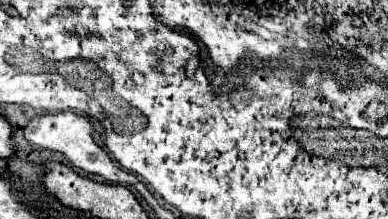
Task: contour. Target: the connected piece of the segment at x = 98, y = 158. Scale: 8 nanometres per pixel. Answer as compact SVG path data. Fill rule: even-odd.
M58 112L58 114L42 114L42 116L36 116L34 120L28 122L28 126L24 130L24 136L26 136L26 140L30 144L40 146L40 148L46 148L46 150L60 152L62 156L66 156L66 160L72 166L76 166L76 168L80 168L80 170L84 170L88 174L98 174L98 176L110 180L112 184L136 186L140 182L134 174L122 170L120 166L116 166L112 162L110 154L102 146L96 144L96 140L94 140L94 124L88 118L80 116L80 114L74 114L74 112Z

